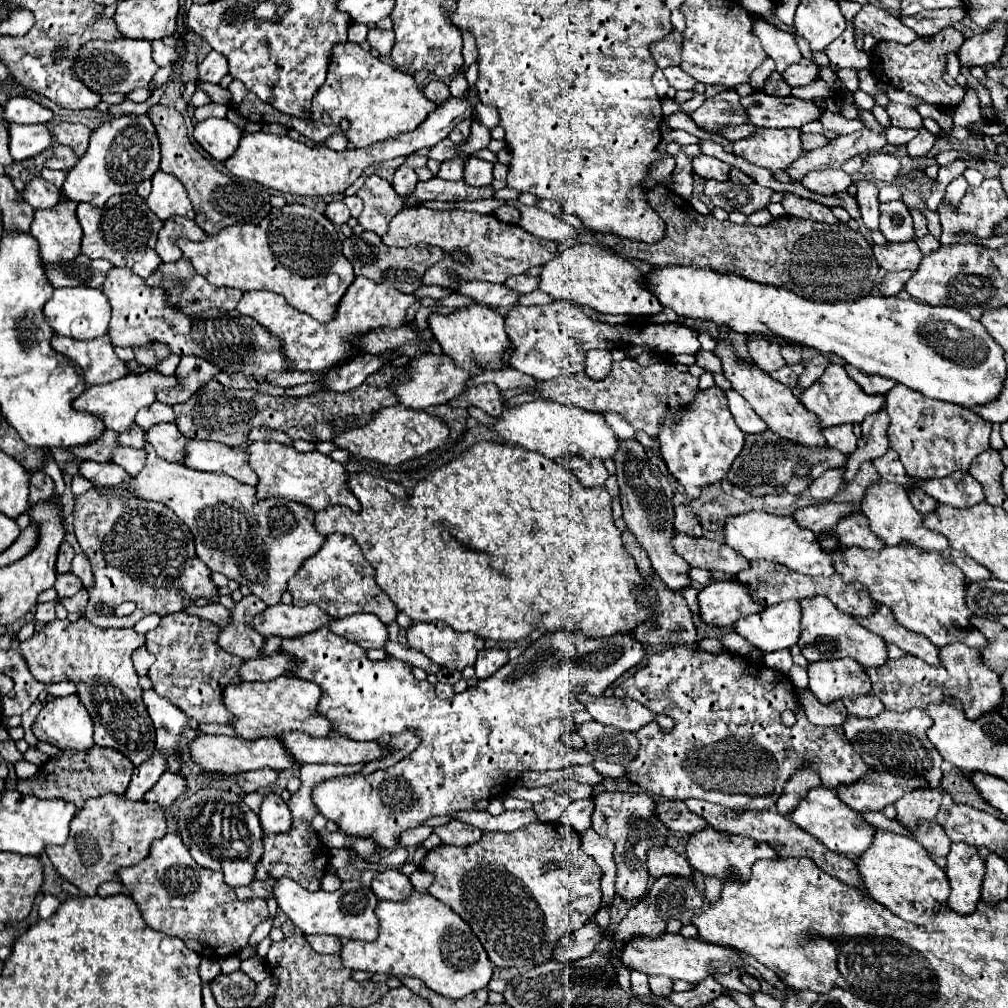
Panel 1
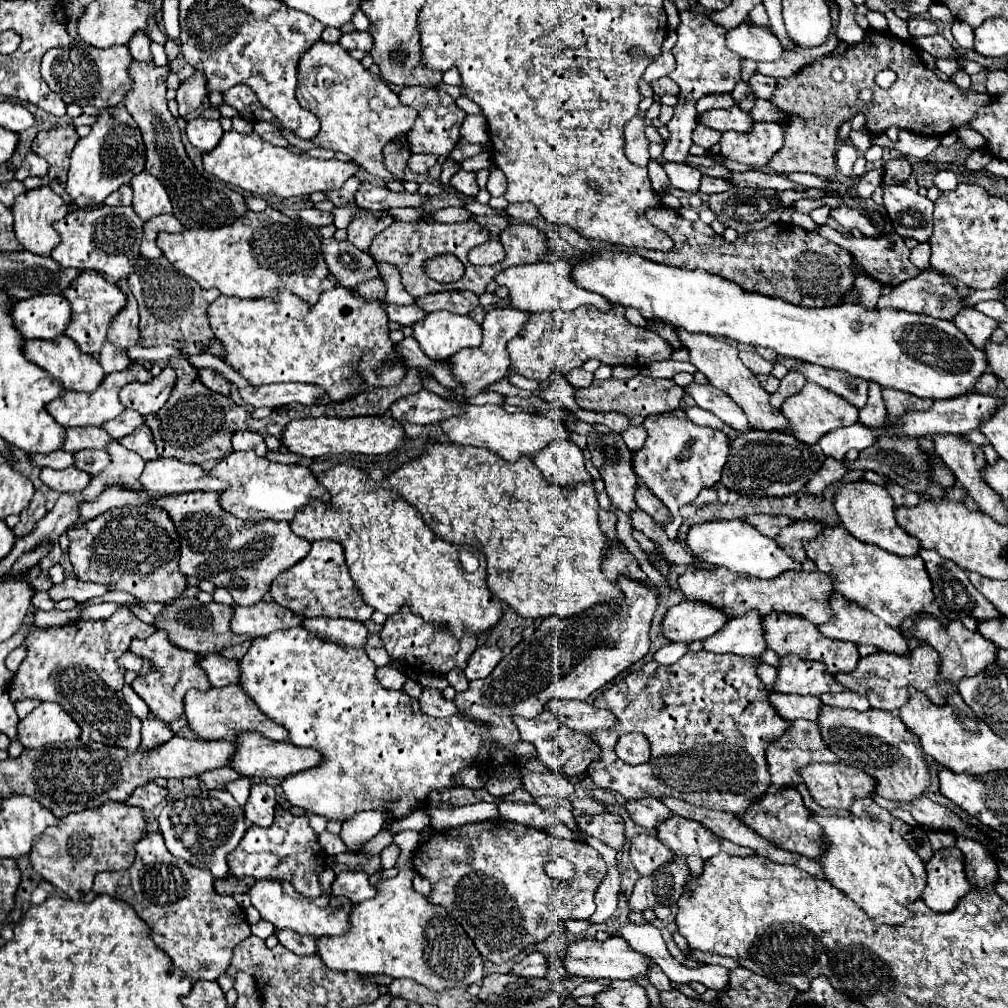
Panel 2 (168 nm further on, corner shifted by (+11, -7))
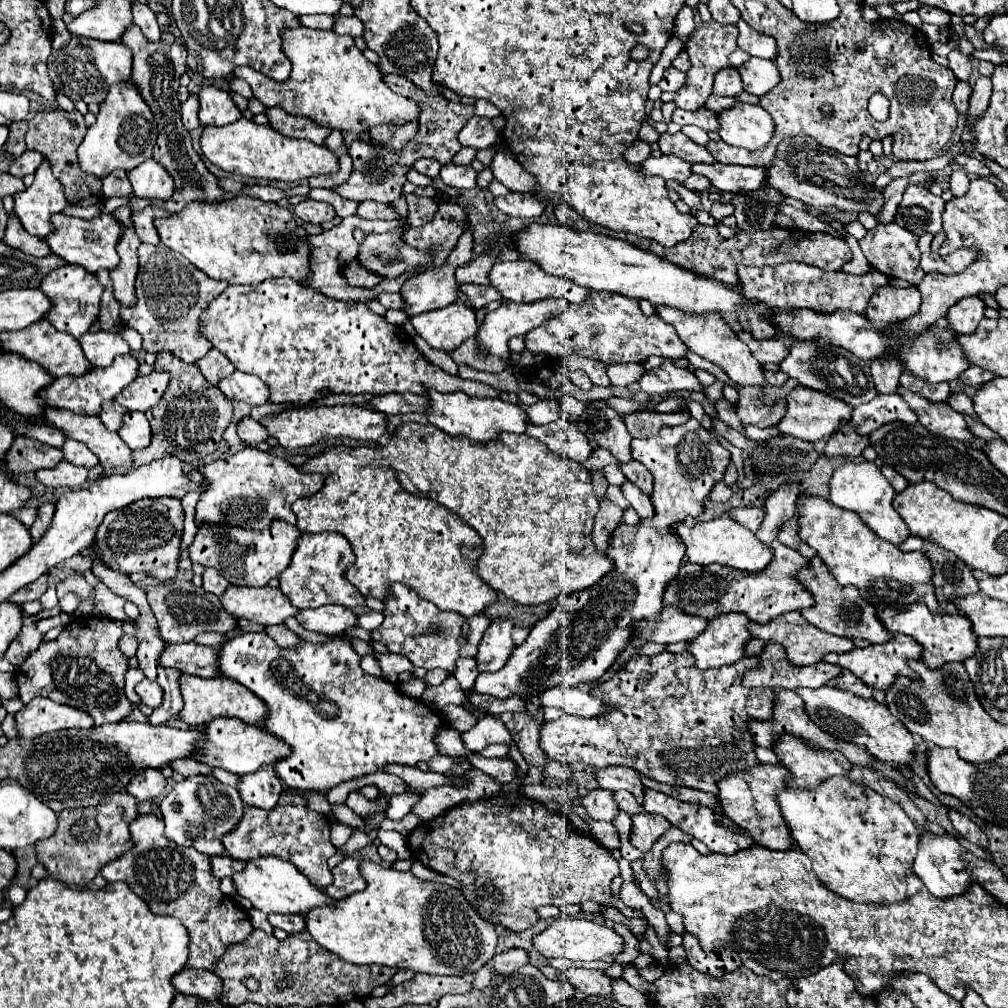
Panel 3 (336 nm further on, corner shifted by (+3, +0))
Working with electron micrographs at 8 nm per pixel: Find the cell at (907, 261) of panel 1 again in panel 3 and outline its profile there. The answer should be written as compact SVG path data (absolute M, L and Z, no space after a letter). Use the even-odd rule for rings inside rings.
M876 224L864 238L859 241L864 256L878 272L890 278L904 278L910 284L918 284L924 278L924 270L920 268L920 250L916 246L918 236L900 228L898 224ZM880 264L880 266L878 266Z

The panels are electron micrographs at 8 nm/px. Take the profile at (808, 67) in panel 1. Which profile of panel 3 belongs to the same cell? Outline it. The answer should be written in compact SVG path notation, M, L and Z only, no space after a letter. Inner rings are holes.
M750 58L744 66L738 68L738 72L742 76L744 90L750 94L756 94L756 96L766 94L780 82L780 74L772 60Z

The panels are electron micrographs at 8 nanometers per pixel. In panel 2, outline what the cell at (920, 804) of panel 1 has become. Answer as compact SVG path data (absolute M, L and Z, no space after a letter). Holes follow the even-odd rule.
M822 705L816 723L820 727L824 743L838 755L842 763L860 767L870 777L874 777L878 795L898 801L910 801L914 797L920 797L928 787L930 773L920 743L912 733L908 733L908 729L904 729L904 723L898 719L896 711L892 713L872 707L868 711L852 711Z

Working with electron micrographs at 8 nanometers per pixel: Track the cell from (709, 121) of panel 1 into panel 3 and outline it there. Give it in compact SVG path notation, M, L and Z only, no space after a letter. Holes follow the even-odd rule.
M724 68L714 78L714 94L718 96L738 96L742 92L742 80L736 68Z

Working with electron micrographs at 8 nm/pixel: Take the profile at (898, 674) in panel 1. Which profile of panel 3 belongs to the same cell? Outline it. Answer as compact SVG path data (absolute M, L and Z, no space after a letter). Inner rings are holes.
M894 636L886 644L872 644L872 646L866 646L866 648L854 648L854 650L844 652L844 654L830 654L826 660L842 666L848 672L852 672L856 678L860 678L870 688L886 692L896 682L898 676L914 678L912 670L908 668L908 660L912 660L912 658L914 660L920 658L920 644L914 638L908 638L908 636Z

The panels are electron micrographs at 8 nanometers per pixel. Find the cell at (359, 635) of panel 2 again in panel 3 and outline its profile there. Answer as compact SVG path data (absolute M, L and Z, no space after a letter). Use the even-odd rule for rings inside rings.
M320 606L320 608L308 608L308 610L300 610L296 614L296 620L312 632L318 634L342 634L354 626L358 626L358 616L344 608L344 606Z

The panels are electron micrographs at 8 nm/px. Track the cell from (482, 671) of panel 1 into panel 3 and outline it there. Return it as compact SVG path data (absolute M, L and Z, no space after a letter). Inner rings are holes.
M494 620L490 624L476 654L476 664L480 672L496 672L506 664L514 650L514 642L510 636L512 628L514 624L510 620Z

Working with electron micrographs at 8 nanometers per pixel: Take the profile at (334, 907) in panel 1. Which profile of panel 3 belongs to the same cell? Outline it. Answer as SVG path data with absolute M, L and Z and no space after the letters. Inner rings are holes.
M276 856L256 858L252 862L246 862L246 868L232 876L238 894L248 898L254 908L262 910L264 914L298 914L306 916L314 908L330 908L334 906L334 900L324 894L324 890L314 888L304 874L298 872L296 866L292 866L286 860L280 860Z

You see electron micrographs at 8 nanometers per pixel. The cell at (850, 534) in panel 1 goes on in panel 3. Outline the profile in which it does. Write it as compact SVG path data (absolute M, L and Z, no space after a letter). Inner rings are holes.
M792 516L790 520L786 520L784 526L782 526L782 530L780 530L780 534L778 534L778 540L780 540L784 546L788 546L788 548L798 550L802 556L810 560L817 555L817 552L800 540L800 536L798 536L798 526L800 526L800 524L798 524L798 516Z

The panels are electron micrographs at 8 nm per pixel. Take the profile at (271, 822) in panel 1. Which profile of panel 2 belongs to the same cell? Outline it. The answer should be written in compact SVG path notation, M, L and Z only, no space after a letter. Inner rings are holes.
M252 783L250 797L244 805L244 817L250 825L268 827L274 821L274 807L276 807L276 795L274 789L266 783Z

